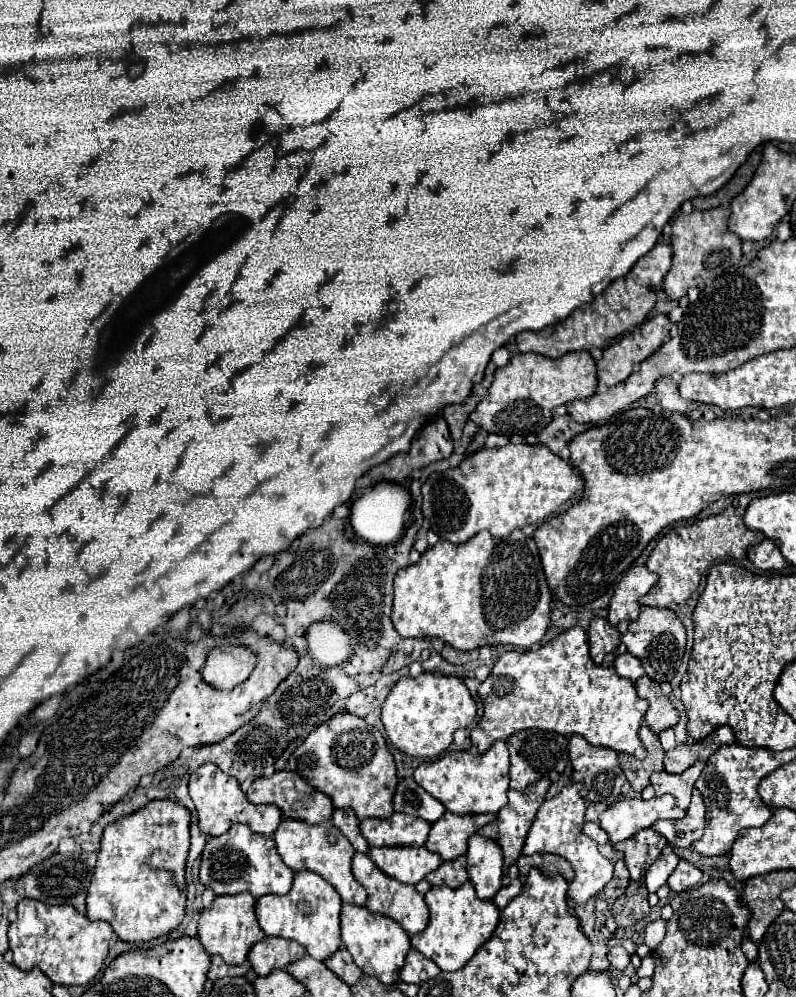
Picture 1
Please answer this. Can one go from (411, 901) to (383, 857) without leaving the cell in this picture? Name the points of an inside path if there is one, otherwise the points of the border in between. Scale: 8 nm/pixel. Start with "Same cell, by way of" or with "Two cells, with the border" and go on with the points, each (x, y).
Two cells, with the border (367, 854), (369, 859), (372, 859), (373, 863), (385, 875), (389, 875), (389, 877), (397, 879), (401, 883), (415, 886)

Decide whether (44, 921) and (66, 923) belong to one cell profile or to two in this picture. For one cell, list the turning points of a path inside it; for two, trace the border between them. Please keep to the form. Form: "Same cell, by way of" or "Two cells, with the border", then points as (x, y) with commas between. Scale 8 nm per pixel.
Same cell, by way of (55, 916)

